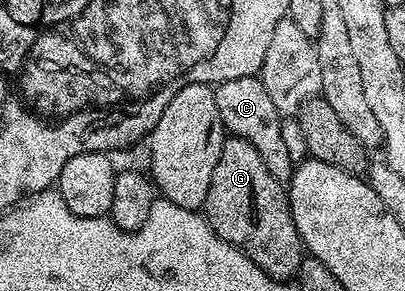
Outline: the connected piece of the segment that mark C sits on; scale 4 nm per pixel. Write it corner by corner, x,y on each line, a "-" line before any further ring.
260,76
240,77
220,82
215,89
215,103
219,107
221,123
232,136
247,139
255,151
263,157
263,163
275,175
275,179
287,183
293,177
295,165
287,155
287,146
283,143
283,114
271,103
267,87
263,87

